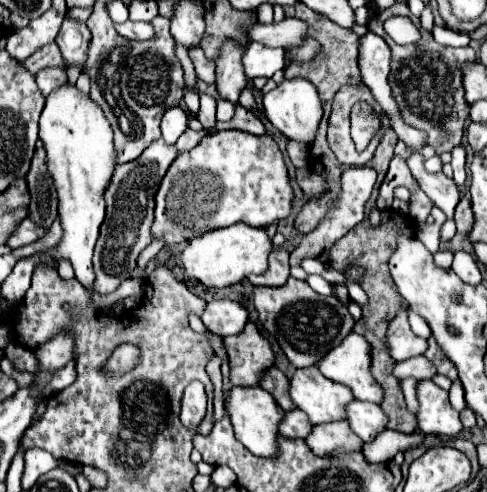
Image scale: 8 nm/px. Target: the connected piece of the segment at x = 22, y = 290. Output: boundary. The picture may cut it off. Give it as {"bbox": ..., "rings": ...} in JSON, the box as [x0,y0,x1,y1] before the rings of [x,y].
{"bbox":[2,256,52,306],"rings":[[[32,256],[32,258],[20,260],[20,262],[14,266],[12,274],[2,282],[2,298],[8,300],[13,306],[20,304],[29,288],[32,268],[34,268],[36,264],[40,264],[40,262],[50,262],[50,260],[52,260],[52,258],[48,258],[48,256]]]}

